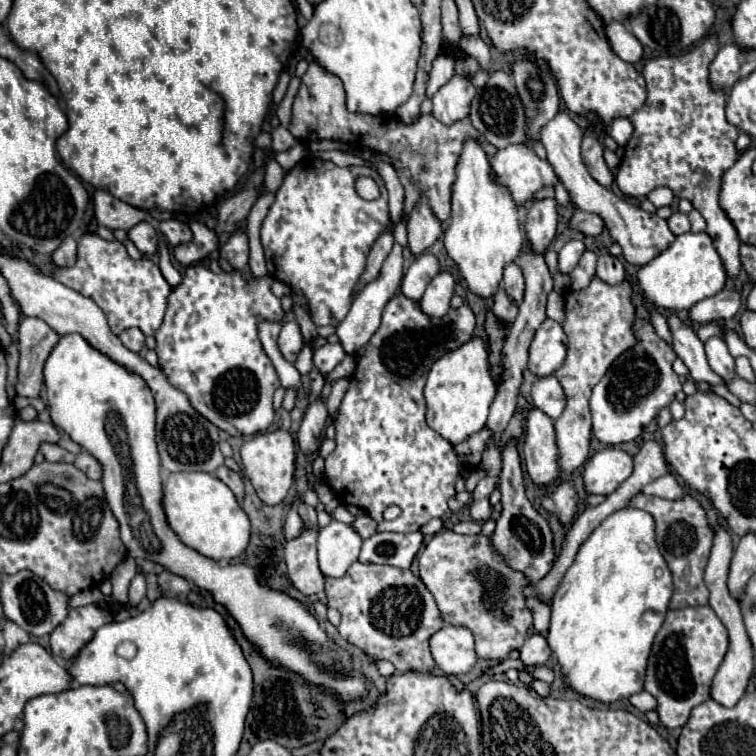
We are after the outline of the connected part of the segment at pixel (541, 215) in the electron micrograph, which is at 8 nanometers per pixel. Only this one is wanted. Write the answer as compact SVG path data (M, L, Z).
M533 200L523 220L523 230L531 252L543 254L557 228L557 202L555 200Z

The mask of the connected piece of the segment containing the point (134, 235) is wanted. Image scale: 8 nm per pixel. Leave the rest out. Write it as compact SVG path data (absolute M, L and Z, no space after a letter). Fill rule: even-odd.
M139 222L127 232L127 236L141 250L141 254L153 256L157 252L157 232L149 222Z

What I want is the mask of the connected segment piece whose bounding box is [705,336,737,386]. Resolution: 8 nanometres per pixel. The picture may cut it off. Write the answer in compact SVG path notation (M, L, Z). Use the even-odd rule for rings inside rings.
M713 336L705 342L705 352L707 352L707 360L709 360L709 366L723 378L723 382L729 386L735 378L737 378L737 372L735 372L735 358L729 354L727 350L727 344L719 338L719 336Z

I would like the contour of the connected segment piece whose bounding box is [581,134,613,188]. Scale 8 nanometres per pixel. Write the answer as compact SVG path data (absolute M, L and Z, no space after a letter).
M587 134L583 138L581 154L583 154L583 162L585 162L587 170L589 170L589 174L593 176L593 180L597 180L605 188L611 188L613 186L613 174L611 174L611 170L607 168L605 160L603 160L603 146L601 146L601 142L595 136Z

